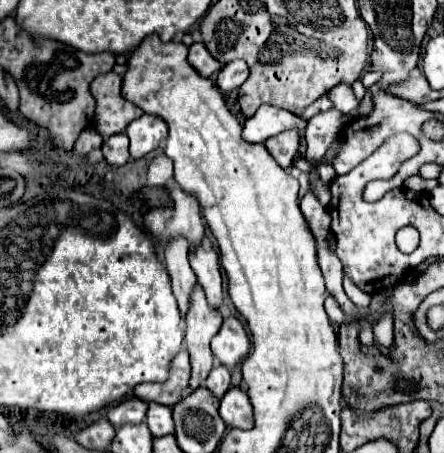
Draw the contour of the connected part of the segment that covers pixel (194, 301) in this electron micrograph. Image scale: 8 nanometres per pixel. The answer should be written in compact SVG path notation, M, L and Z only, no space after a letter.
M197 283L191 291L189 299L189 311L185 317L187 329L185 329L185 347L191 355L191 381L189 387L197 389L205 383L209 371L213 369L213 353L209 349L211 337L219 331L223 321L221 311L211 307L207 303L207 297Z

